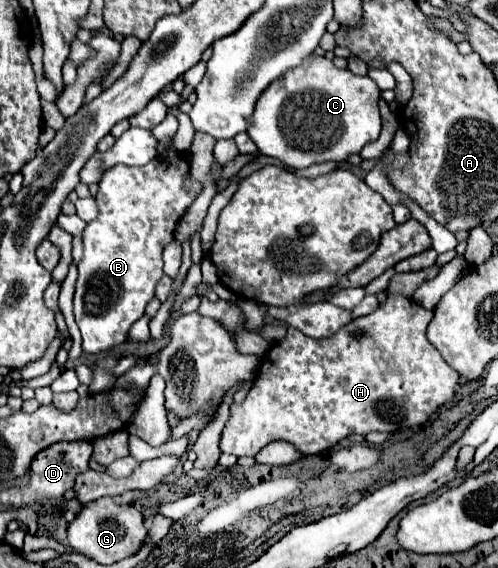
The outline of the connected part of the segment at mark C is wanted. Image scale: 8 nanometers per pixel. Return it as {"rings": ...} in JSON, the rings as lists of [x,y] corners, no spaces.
{"rings":[[[307,56],[303,64],[295,66],[273,82],[257,100],[255,112],[249,118],[247,134],[257,144],[263,156],[273,156],[293,168],[309,168],[319,162],[345,162],[351,154],[359,154],[367,142],[375,142],[381,134],[379,88],[369,76],[355,76],[351,70],[341,70],[325,56]]]}

